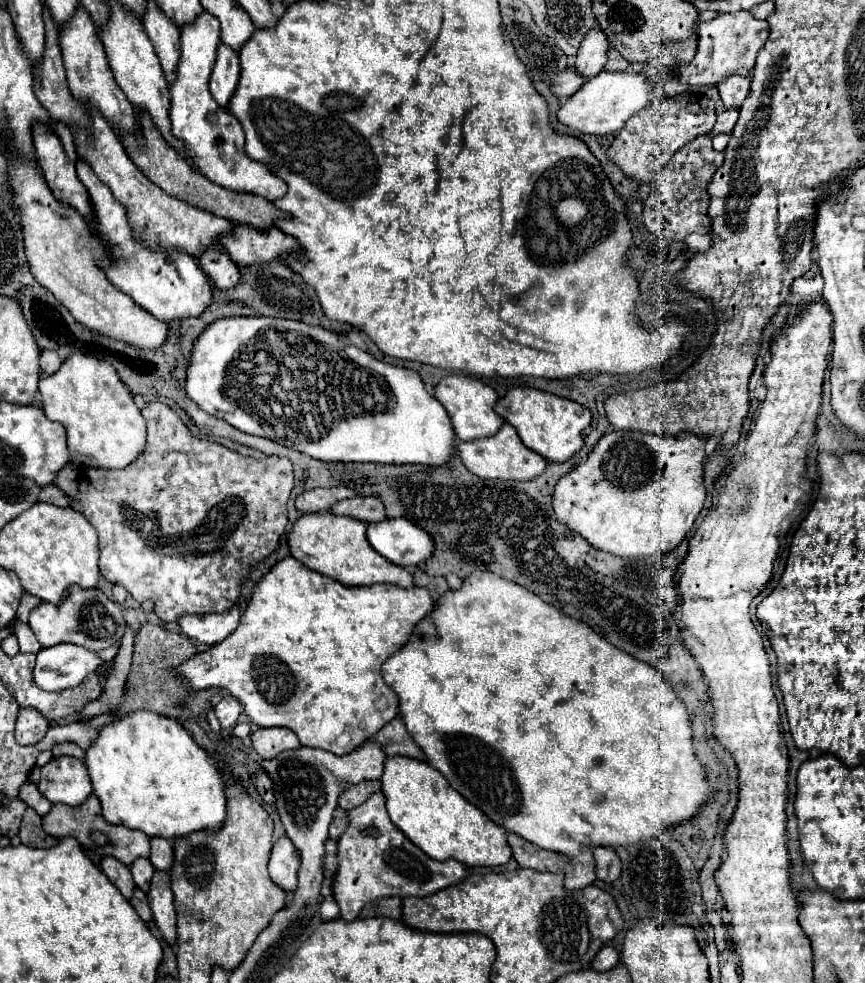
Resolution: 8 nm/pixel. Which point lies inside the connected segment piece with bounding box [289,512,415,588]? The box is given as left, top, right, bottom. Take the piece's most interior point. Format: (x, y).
(335, 546)

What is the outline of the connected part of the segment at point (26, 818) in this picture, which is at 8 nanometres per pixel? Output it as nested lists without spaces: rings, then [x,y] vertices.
[[[27,808],[25,814],[23,814],[19,838],[21,838],[21,842],[25,846],[31,846],[31,848],[51,848],[51,846],[55,846],[59,842],[57,838],[43,832],[41,816],[31,808]]]

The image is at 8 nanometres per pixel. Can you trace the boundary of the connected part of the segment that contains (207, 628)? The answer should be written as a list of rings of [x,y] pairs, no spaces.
[[[233,606],[221,614],[203,614],[203,616],[181,616],[179,620],[181,630],[203,644],[219,644],[223,642],[239,624],[239,608]]]

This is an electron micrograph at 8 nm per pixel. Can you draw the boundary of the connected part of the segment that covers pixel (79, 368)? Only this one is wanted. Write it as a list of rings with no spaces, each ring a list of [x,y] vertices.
[[[75,352],[53,376],[39,380],[39,392],[45,416],[53,422],[61,422],[67,430],[73,464],[119,470],[127,468],[145,452],[147,430],[141,410],[107,360]]]

